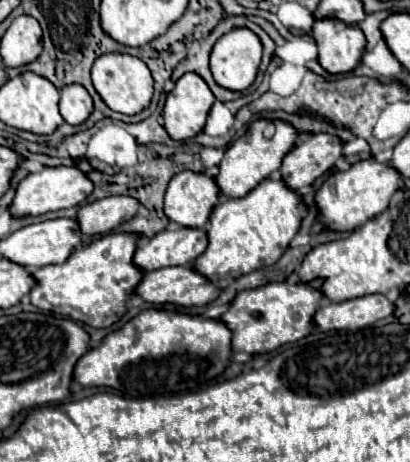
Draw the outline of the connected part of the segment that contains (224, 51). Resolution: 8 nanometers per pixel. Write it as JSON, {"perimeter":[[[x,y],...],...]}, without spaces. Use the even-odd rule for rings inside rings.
{"perimeter":[[[235,27],[219,37],[211,51],[211,73],[217,85],[243,91],[247,89],[261,63],[261,41],[247,27]]]}

